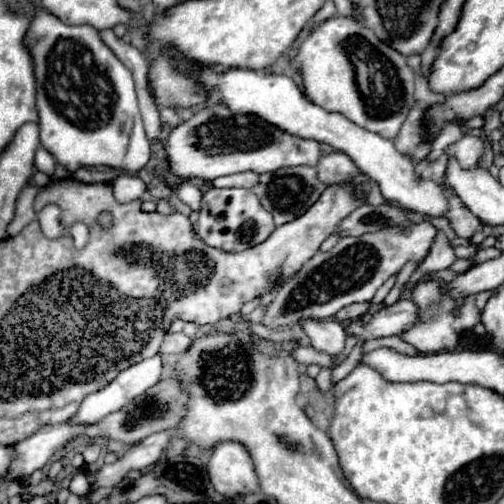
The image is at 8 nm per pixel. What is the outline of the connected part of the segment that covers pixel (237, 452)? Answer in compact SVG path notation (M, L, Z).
M221 441L213 447L207 473L213 487L223 493L223 497L249 495L259 489L253 459L247 447L237 441Z

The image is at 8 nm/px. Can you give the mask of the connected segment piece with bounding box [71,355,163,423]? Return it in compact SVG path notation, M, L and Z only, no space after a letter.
M161 355L147 357L123 373L119 373L105 389L91 393L81 403L79 413L71 419L75 423L95 423L101 421L105 415L119 411L127 401L135 399L139 393L147 391L161 379L163 373L163 359Z

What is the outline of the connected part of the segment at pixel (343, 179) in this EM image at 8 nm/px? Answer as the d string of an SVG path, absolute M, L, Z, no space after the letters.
M333 151L319 159L317 175L325 185L351 185L361 169L345 153Z

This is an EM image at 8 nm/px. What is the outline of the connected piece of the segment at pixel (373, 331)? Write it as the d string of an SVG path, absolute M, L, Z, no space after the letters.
M399 299L391 307L383 307L371 317L371 323L365 327L361 321L351 321L347 325L347 335L359 335L361 341L375 337L399 335L413 329L419 323L419 307L411 299Z

